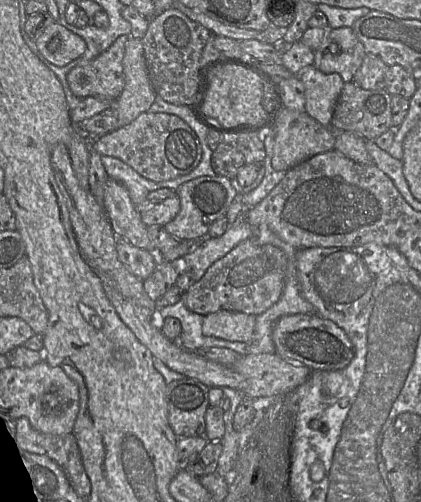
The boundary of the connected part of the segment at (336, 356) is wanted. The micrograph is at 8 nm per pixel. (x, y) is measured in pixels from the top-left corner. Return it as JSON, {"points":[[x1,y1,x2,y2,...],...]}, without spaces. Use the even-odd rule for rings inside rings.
{"points":[[294,314,281,317,273,328,275,352,295,365,305,365,312,371,343,369,352,361,355,350,346,332,331,320,317,314]]}

